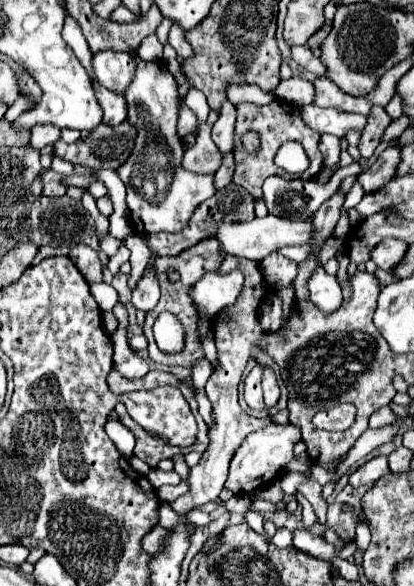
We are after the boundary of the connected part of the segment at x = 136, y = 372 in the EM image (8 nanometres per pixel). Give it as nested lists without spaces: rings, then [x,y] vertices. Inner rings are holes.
[[[117,303],[112,311],[119,320],[119,328],[111,338],[113,350],[115,350],[115,368],[121,372],[121,376],[125,376],[129,380],[143,378],[149,372],[149,366],[127,344],[128,312],[121,303]]]

